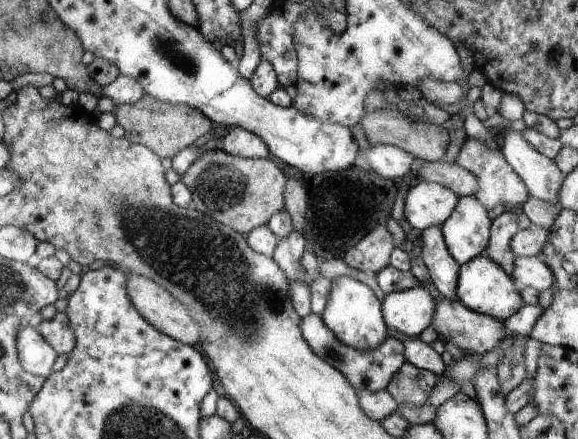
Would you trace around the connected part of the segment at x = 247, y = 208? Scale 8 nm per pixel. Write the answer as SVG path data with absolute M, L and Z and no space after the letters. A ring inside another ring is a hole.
M233 127L223 131L220 137L220 148L203 152L180 181L191 192L193 209L247 235L252 229L266 225L284 208L288 177L267 158L269 148L259 135Z

